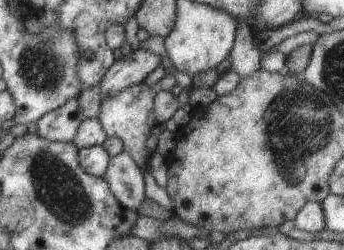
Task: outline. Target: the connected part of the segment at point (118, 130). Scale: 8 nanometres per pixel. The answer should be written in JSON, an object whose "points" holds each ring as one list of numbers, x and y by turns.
{"points":[[146,82,127,86,125,89,111,95,104,95,99,104,98,122,104,129,107,137,116,137,122,141,122,151,126,152,139,166,142,172,149,172,149,152,145,141,149,137,151,128,157,125,153,113,153,100,158,92,156,86,150,86]]}

